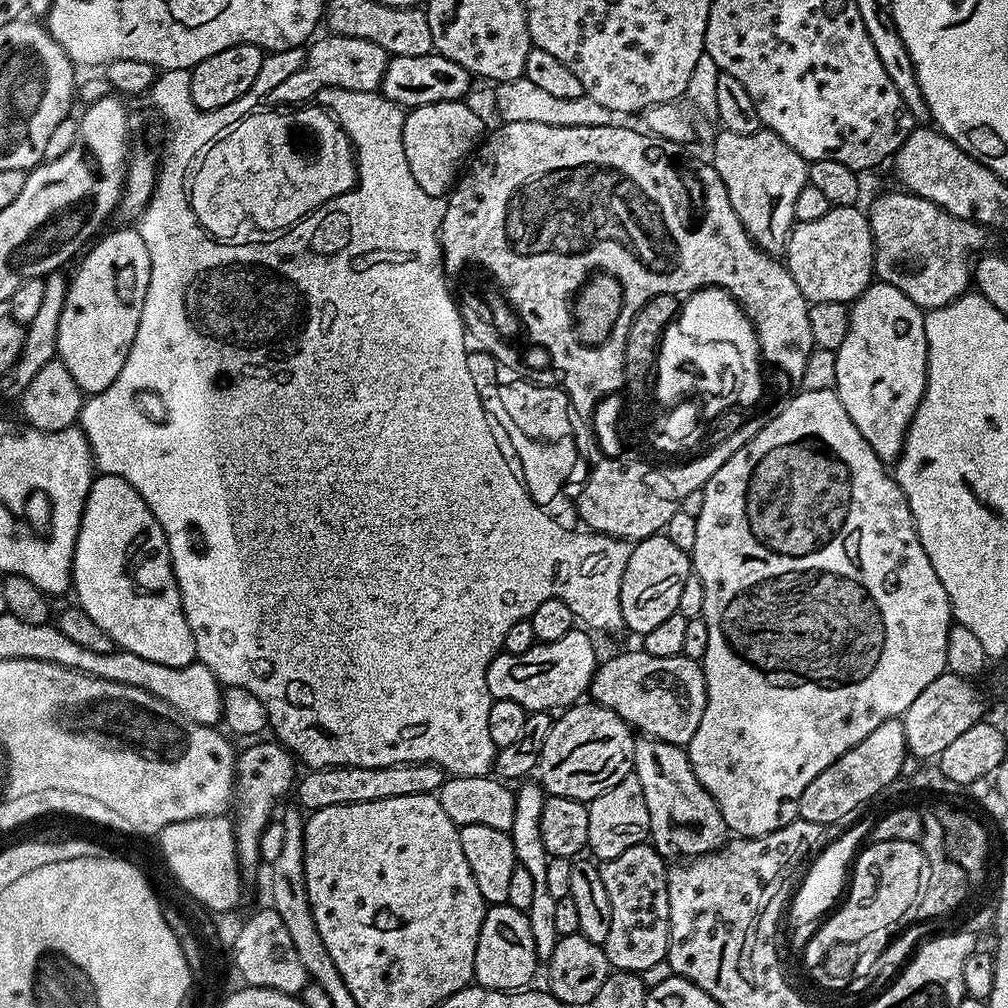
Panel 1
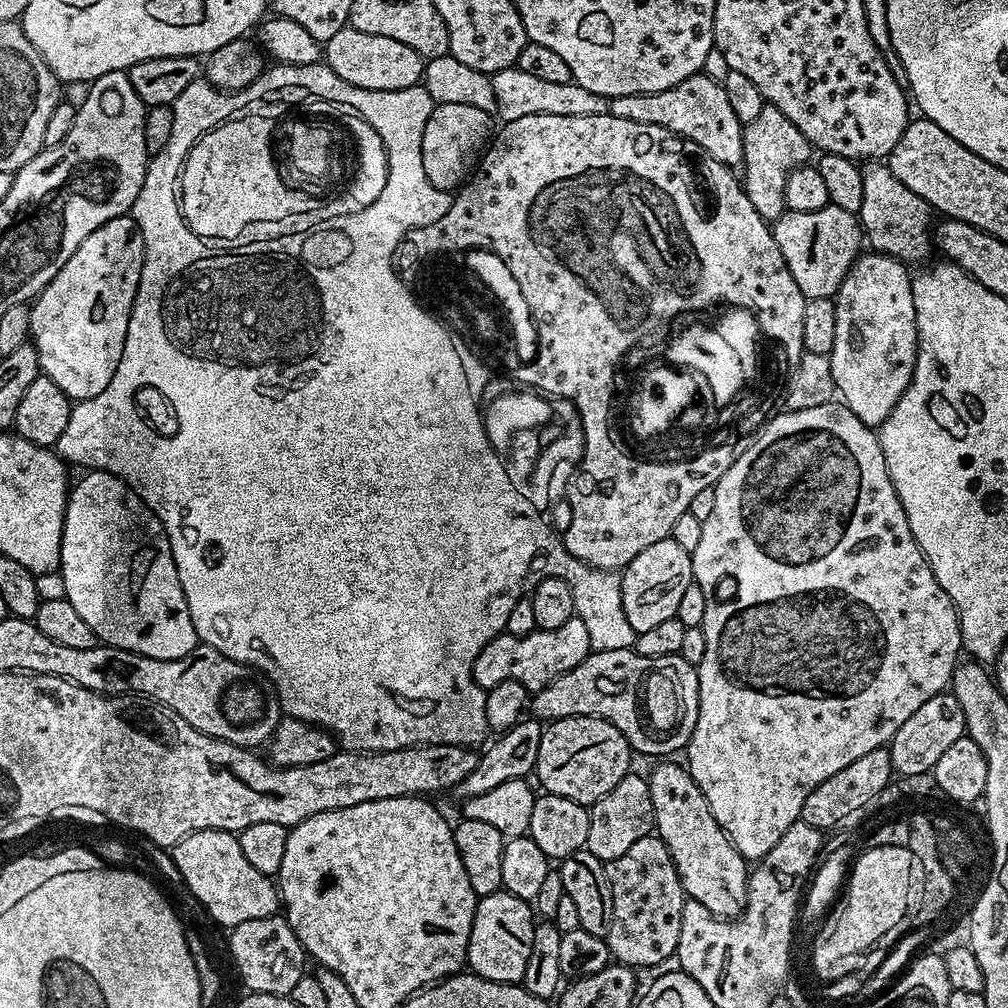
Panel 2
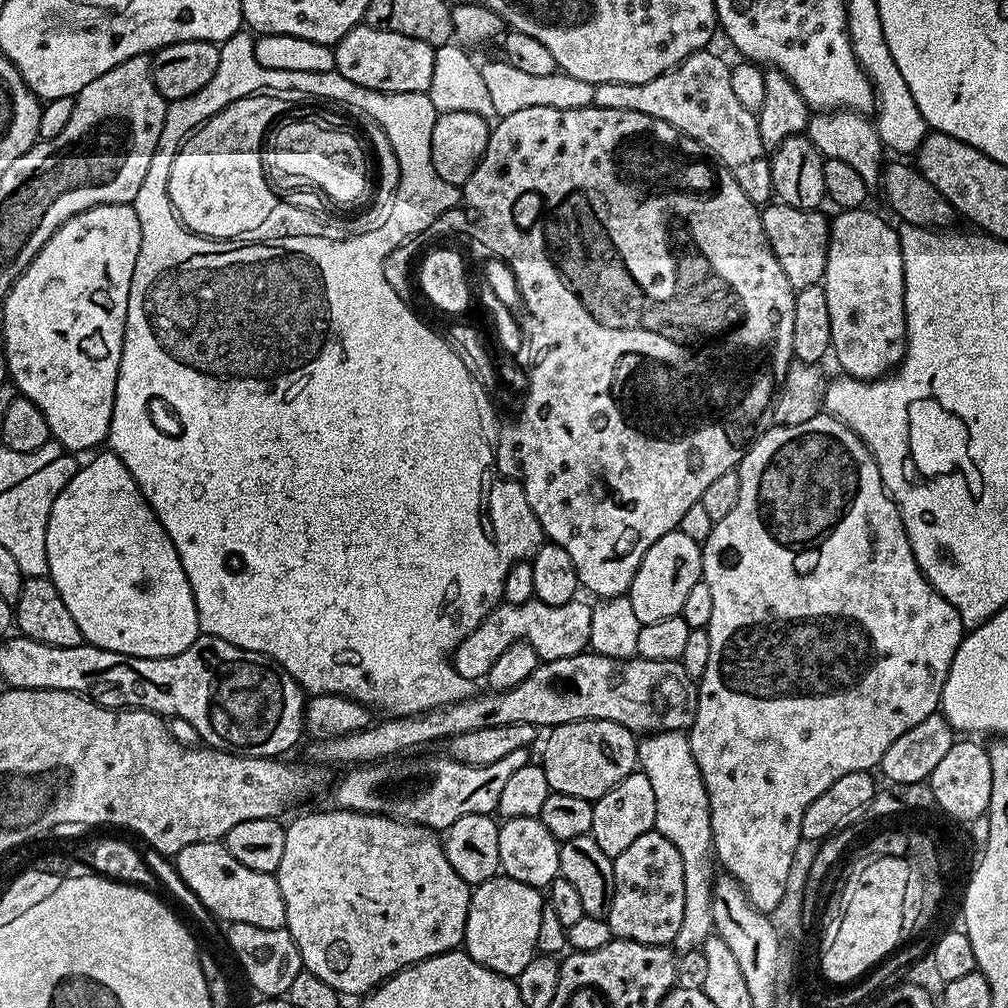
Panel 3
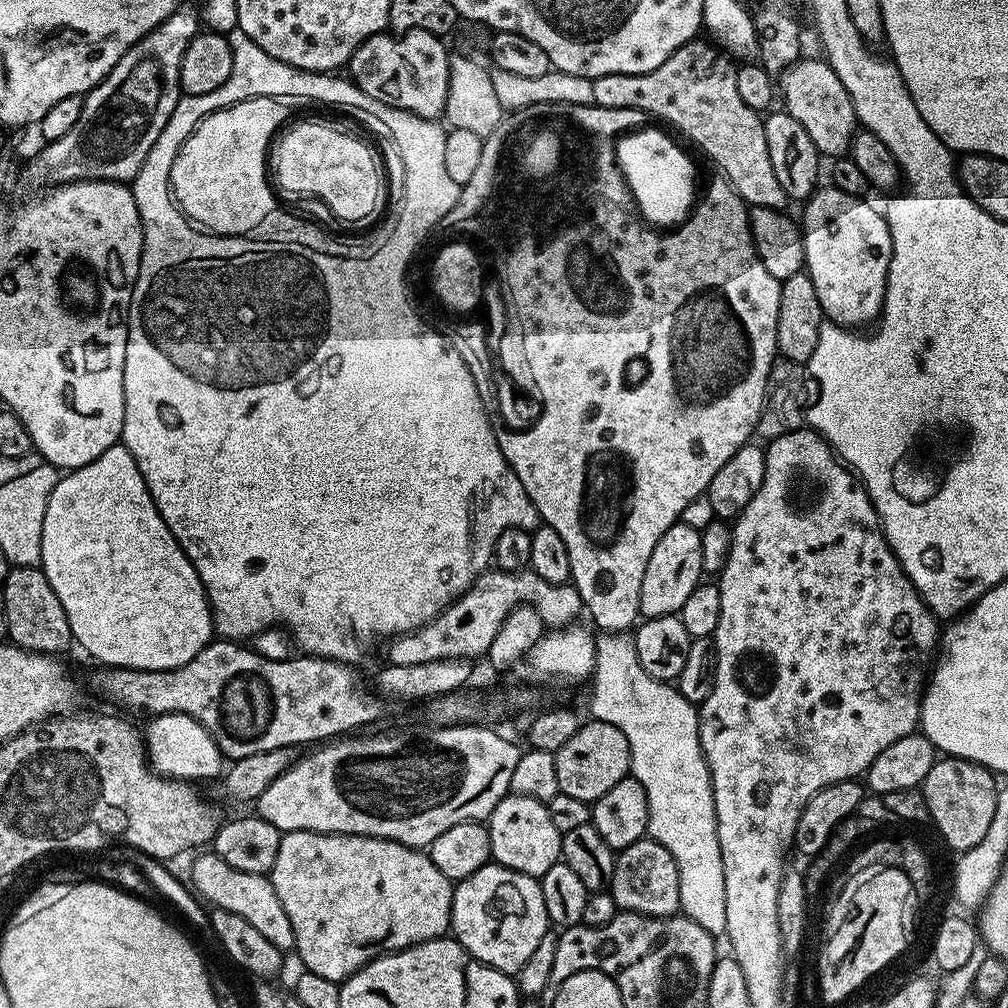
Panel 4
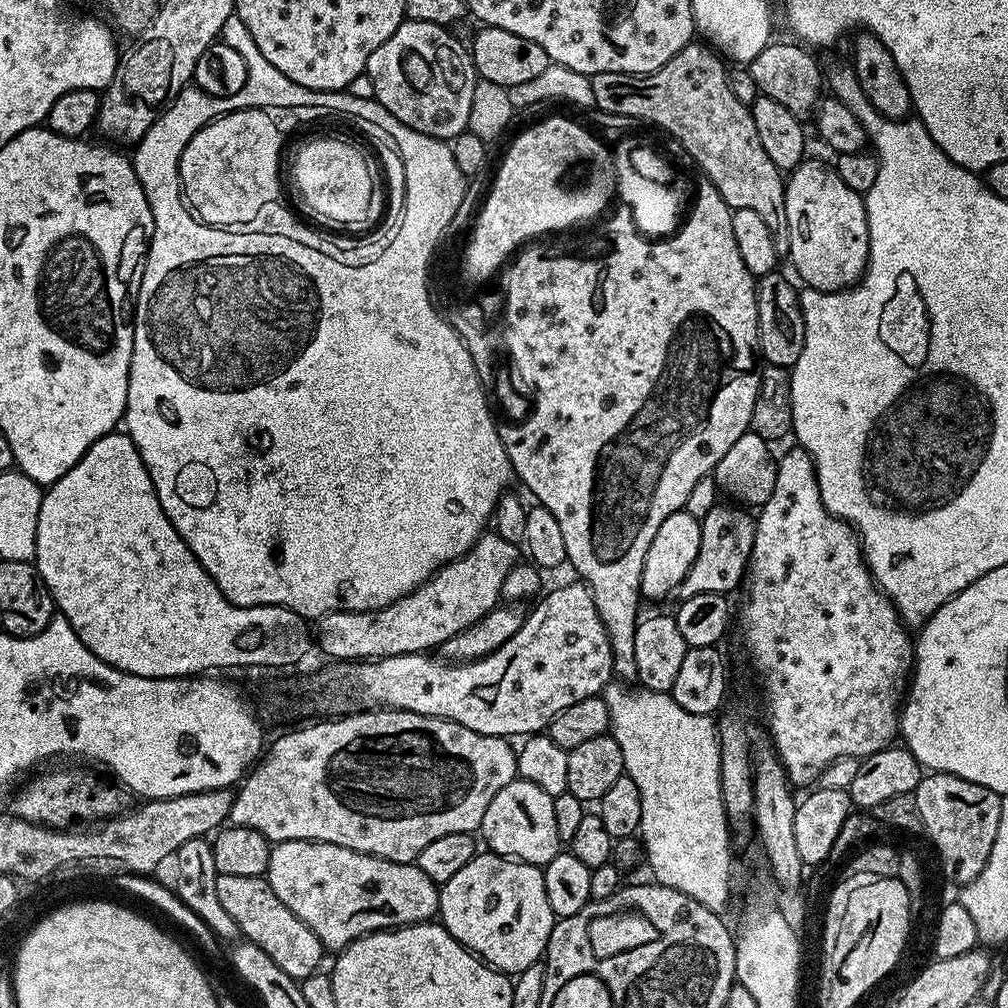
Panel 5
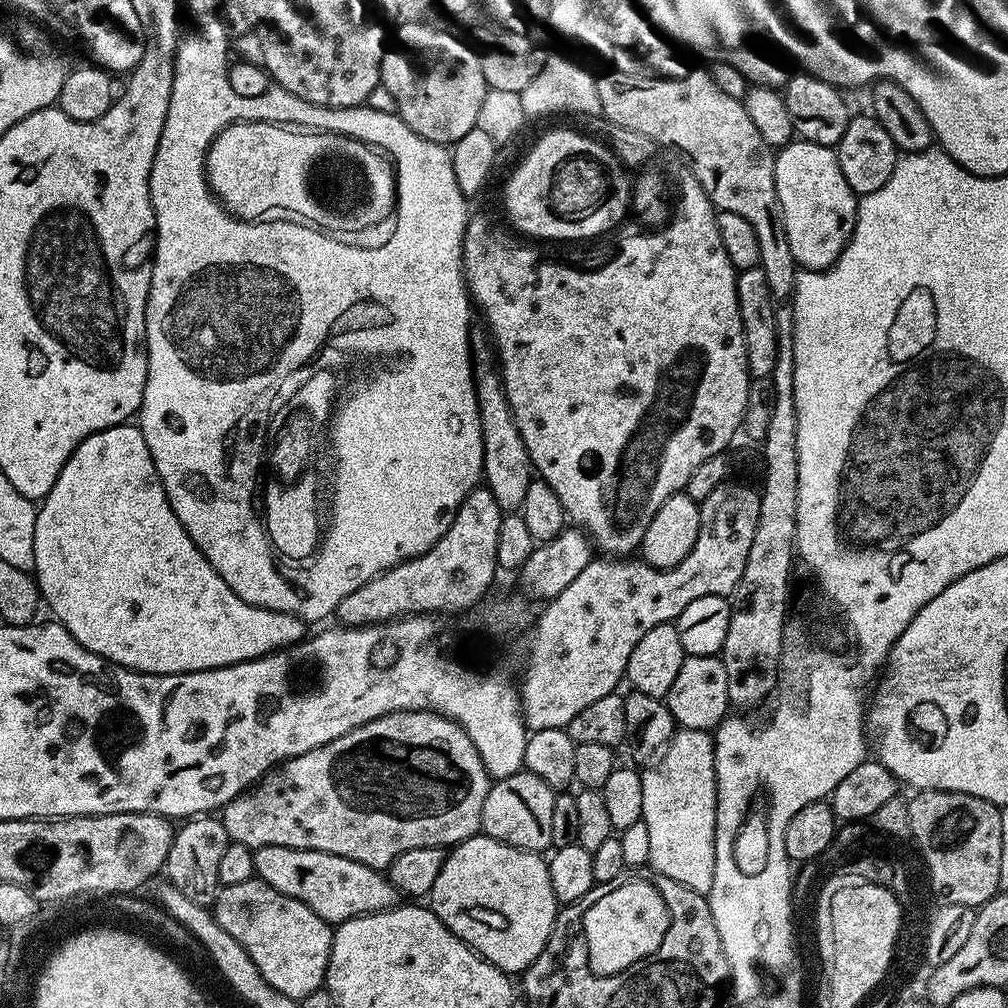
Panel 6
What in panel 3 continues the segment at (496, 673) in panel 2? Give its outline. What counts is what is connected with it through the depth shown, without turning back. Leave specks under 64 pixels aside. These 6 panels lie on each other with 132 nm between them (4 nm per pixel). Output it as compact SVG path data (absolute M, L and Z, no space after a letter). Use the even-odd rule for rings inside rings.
M577 598L570 602L562 602L562 606L546 606L546 602L538 599L527 600L521 604L499 603L495 610L489 614L483 622L481 622L472 633L462 641L452 653L452 666L458 670L458 674L462 674L462 678L473 682L483 681L488 675L490 666L494 666L494 662L498 662L498 658L506 650L510 650L510 646L518 643L526 643L534 646L536 655L541 661L557 660L558 658L570 658L577 656L578 653L585 651L592 642L592 610L593 605L587 604L583 598Z

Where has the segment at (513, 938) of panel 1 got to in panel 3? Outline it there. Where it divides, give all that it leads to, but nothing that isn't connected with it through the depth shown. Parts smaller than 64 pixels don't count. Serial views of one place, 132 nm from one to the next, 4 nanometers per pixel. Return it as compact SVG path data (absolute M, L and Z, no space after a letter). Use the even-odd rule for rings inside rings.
M505 874L491 876L486 882L472 888L472 897L466 918L463 947L468 955L473 956L482 966L486 966L499 976L514 978L526 970L526 966L537 955L538 926L542 926L542 910L546 907L546 896L541 889L525 882L515 881Z

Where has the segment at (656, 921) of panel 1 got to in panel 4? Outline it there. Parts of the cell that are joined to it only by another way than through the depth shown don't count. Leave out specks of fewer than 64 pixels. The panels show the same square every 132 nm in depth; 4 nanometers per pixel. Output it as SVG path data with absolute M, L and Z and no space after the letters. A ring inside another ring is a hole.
M651 838L639 840L619 851L610 891L620 912L675 916L681 911L678 862L674 862L673 855L658 841Z

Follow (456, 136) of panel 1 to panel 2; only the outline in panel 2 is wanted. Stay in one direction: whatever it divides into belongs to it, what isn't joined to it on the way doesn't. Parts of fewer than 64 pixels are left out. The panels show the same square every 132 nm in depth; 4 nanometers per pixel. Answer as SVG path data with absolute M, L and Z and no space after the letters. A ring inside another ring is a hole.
M436 104L429 111L426 130L422 130L422 166L426 166L429 184L443 192L452 192L467 181L494 135L492 120L493 113L477 106Z

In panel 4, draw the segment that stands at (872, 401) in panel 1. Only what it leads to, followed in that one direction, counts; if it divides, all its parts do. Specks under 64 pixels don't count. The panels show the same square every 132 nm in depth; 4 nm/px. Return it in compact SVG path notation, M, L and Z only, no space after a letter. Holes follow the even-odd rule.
M820 186L802 204L804 268L814 282L825 317L849 330L879 321L892 257L892 239L883 211L866 201L831 186Z

